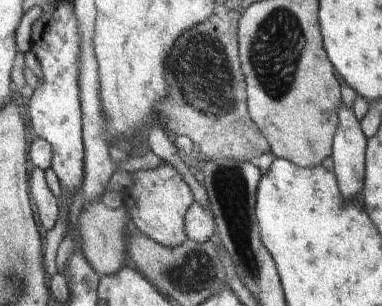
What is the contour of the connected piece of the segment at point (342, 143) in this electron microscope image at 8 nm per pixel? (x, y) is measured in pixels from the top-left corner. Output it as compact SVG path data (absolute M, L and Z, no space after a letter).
M341 106L336 114L338 122L330 156L340 196L348 202L362 190L366 137L351 110Z

